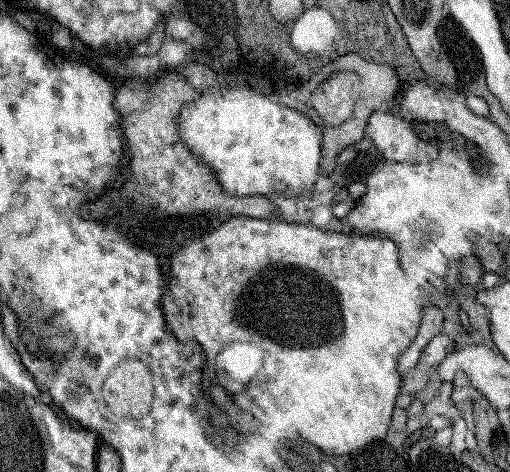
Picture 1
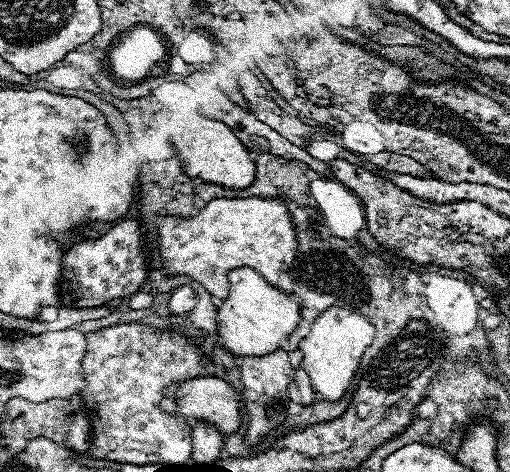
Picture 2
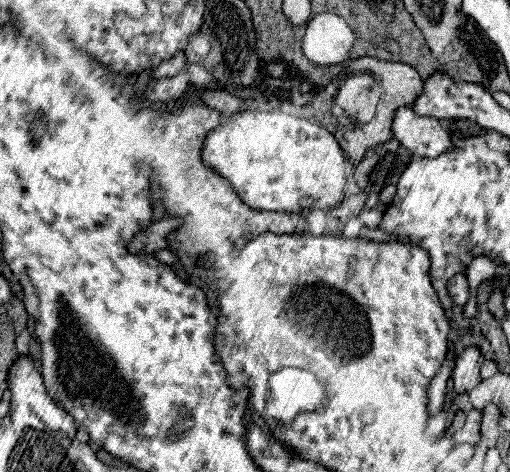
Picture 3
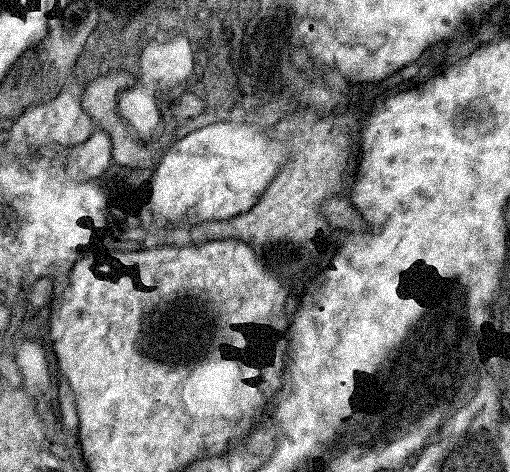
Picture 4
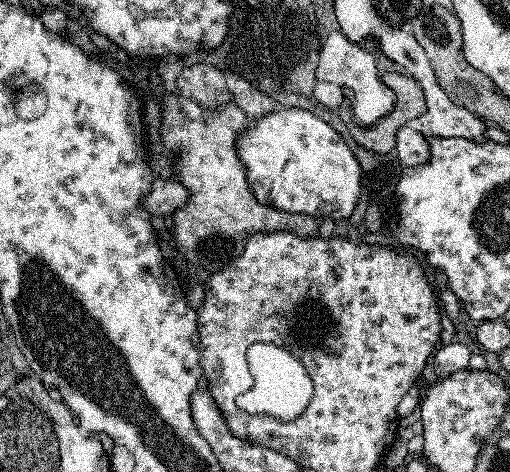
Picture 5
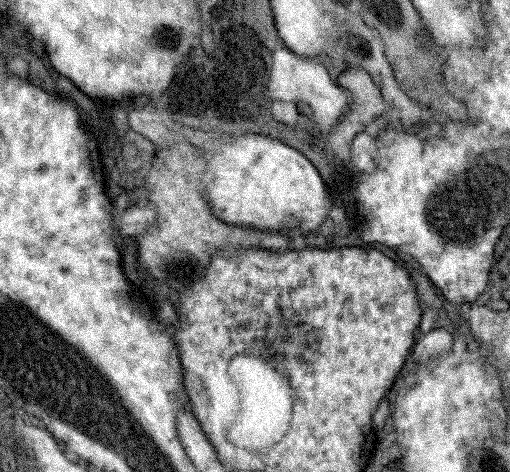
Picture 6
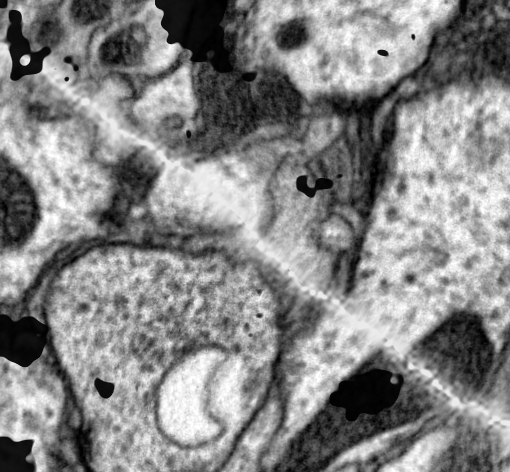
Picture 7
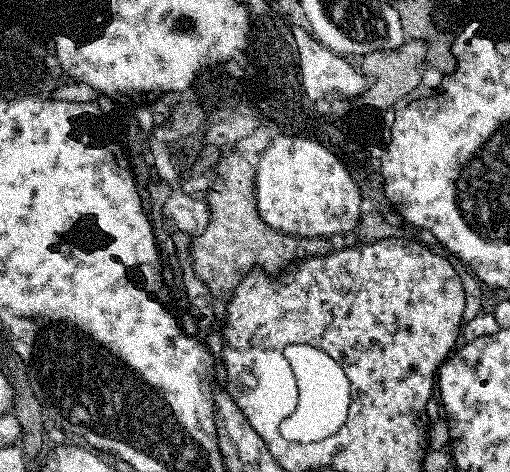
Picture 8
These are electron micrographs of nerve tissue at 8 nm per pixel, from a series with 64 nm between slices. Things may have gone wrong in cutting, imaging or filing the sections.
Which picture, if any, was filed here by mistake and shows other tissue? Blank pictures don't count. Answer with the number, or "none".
2

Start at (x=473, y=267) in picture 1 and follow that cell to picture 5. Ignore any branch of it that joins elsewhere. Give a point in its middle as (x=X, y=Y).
(x=494, y=335)

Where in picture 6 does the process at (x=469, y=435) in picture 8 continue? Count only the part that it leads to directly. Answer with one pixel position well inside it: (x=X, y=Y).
(x=445, y=410)

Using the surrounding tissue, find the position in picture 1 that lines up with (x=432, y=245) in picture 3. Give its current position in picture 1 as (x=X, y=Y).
(x=401, y=238)

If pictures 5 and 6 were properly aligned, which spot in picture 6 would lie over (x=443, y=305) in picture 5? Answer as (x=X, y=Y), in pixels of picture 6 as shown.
(x=419, y=290)

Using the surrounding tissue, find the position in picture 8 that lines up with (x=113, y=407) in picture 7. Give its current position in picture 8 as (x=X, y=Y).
(x=393, y=397)

